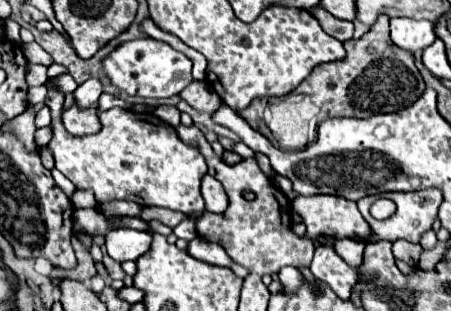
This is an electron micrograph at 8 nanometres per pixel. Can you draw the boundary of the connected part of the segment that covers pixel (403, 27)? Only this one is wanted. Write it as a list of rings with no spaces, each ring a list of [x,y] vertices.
[[[392,18],[390,20],[390,36],[392,42],[408,52],[424,50],[428,48],[434,40],[434,24],[426,20],[412,20],[412,18]]]

